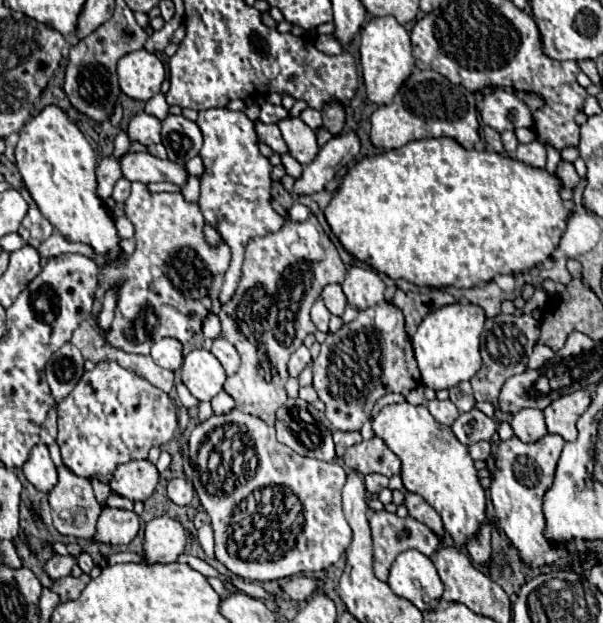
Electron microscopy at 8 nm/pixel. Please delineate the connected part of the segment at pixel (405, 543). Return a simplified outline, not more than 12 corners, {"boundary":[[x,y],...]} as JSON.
{"boundary":[[375,511],[375,575],[387,581],[407,549],[433,555],[439,537],[423,523]]}

